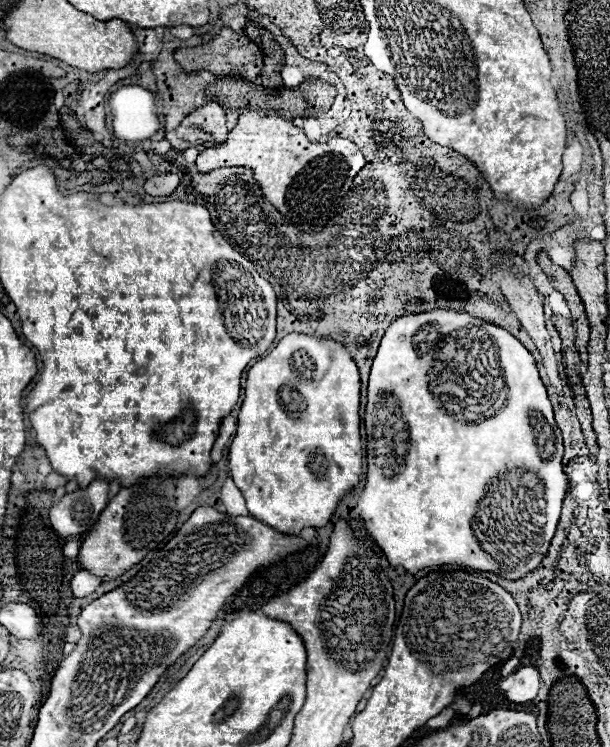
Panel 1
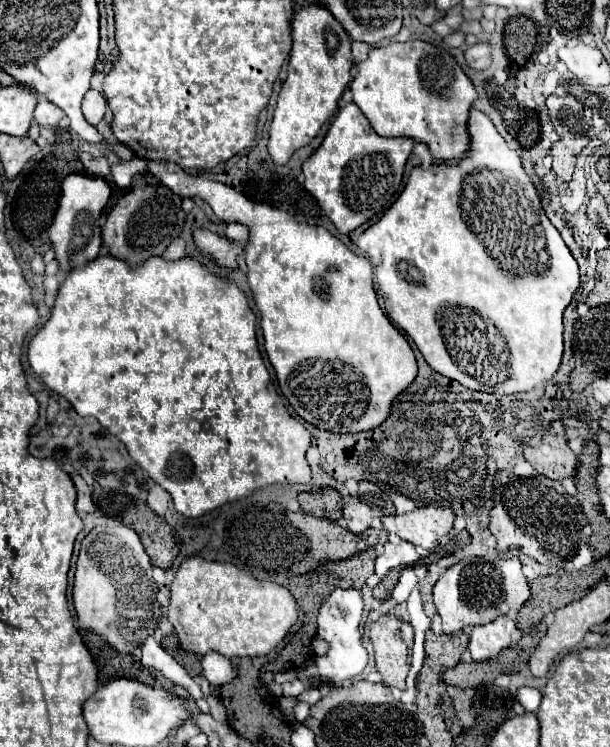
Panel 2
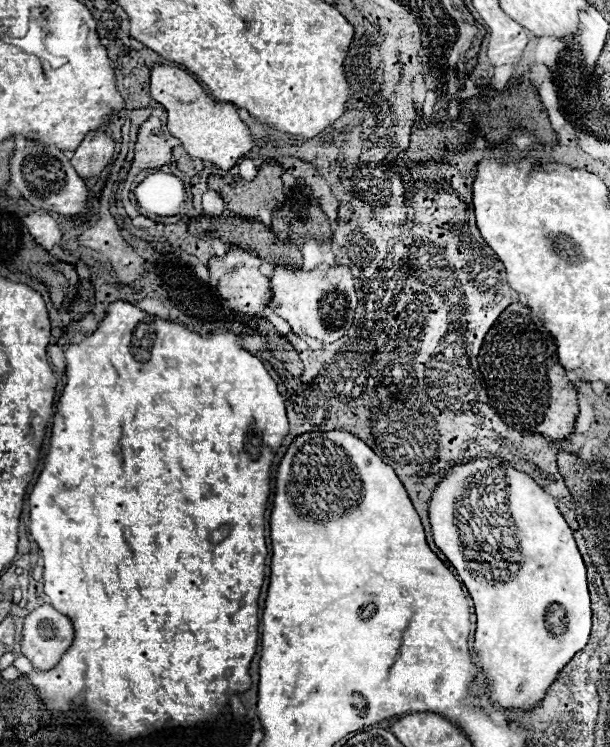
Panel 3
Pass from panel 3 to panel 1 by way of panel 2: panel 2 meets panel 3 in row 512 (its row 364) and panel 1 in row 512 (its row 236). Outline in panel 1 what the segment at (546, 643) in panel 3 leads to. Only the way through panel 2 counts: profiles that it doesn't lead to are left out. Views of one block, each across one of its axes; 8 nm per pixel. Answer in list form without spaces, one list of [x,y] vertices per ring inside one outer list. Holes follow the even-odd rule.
[[[430,310],[396,318],[386,330],[378,354],[372,362],[364,424],[368,440],[368,474],[366,486],[358,500],[358,510],[366,536],[376,542],[392,568],[402,566],[406,572],[416,574],[428,566],[460,564],[466,570],[492,572],[506,580],[520,580],[542,564],[562,514],[564,496],[568,492],[568,476],[562,470],[564,444],[554,420],[554,408],[546,394],[546,386],[538,376],[536,360],[510,332],[480,318],[452,310]]]

